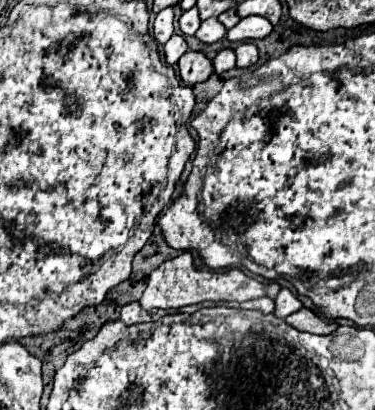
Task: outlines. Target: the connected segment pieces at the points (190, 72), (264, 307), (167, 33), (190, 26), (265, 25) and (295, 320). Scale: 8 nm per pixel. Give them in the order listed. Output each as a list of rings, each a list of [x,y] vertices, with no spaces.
[[[188,51],[178,61],[178,75],[180,75],[182,83],[188,87],[206,81],[212,73],[214,73],[212,61],[204,53]]]
[[[260,297],[260,299],[254,299],[254,301],[244,301],[244,303],[232,302],[222,302],[221,305],[226,307],[234,307],[240,309],[256,309],[260,313],[272,313],[274,311],[274,301],[270,297]]]
[[[172,7],[170,9],[162,9],[158,15],[156,15],[156,21],[154,21],[154,39],[158,41],[158,43],[166,43],[172,35],[174,35],[174,25],[172,25],[172,21],[174,21],[174,11],[172,11]]]
[[[192,7],[192,9],[184,11],[184,13],[182,13],[182,17],[180,17],[180,21],[178,21],[178,25],[180,25],[180,31],[182,31],[184,35],[194,35],[194,33],[198,31],[198,27],[200,27],[198,9],[196,9],[196,7]]]
[[[244,17],[232,29],[228,29],[226,39],[228,41],[248,41],[248,39],[256,41],[256,39],[264,39],[270,31],[272,31],[272,25],[268,23],[268,19]]]
[[[300,309],[300,311],[292,313],[290,317],[286,317],[286,323],[298,331],[308,331],[308,333],[316,333],[316,335],[330,335],[338,327],[336,323],[326,321],[312,309]]]

